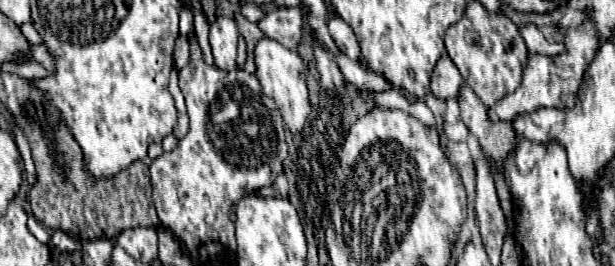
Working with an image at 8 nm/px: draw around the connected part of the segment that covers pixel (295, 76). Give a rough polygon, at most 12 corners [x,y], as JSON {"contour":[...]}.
{"contour":[[263,36],[255,76],[287,128],[311,112],[305,66],[295,50]]}

